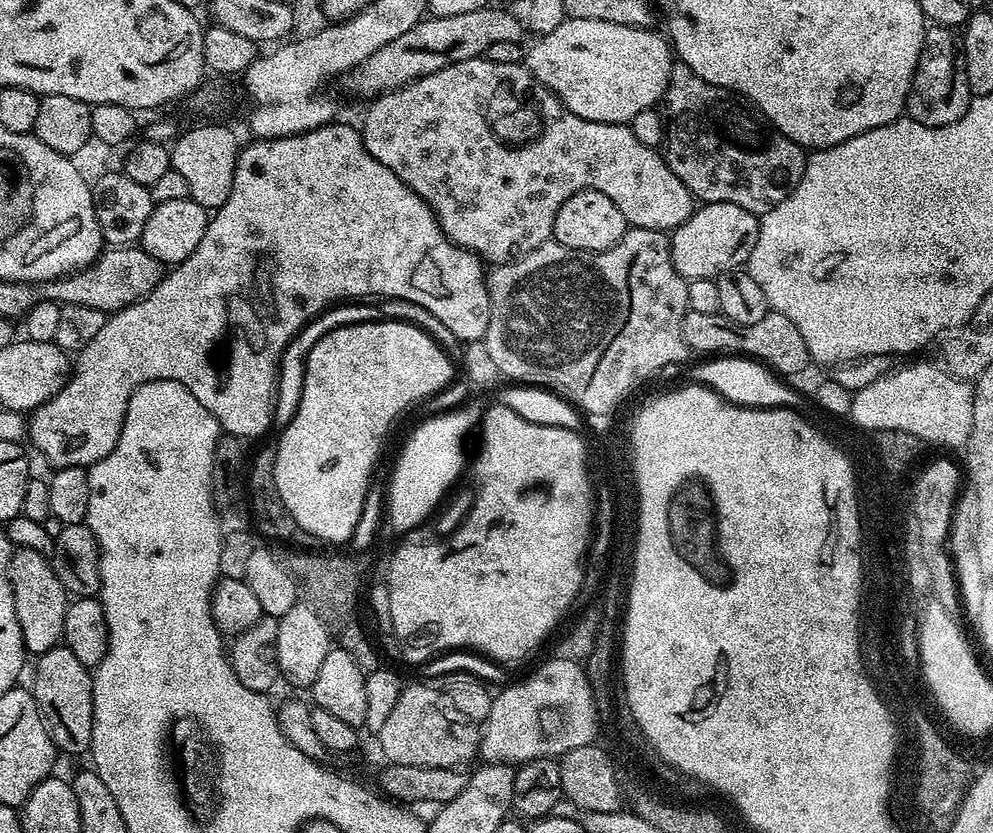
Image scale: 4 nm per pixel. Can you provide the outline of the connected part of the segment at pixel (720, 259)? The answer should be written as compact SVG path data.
M730 202L701 203L682 226L673 228L670 233L674 270L678 270L680 277L687 281L698 278L715 280L723 272L737 271L747 265L750 250L754 250L754 242L758 242L759 229L757 213L742 210L742 206Z

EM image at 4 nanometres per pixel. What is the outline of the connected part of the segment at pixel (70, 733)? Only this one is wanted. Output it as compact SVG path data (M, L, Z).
M57 646L35 657L36 673L32 676L30 691L36 699L40 717L48 727L57 749L64 752L87 753L92 747L92 723L94 722L93 673L70 650Z

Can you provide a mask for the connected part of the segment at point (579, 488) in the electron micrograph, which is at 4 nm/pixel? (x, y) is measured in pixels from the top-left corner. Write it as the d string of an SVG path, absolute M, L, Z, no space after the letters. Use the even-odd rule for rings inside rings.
M502 403L493 404L493 408L483 409L478 425L480 457L476 464L480 467L480 489L472 500L472 509L465 514L464 520L462 516L456 527L445 535L448 536L445 540L436 540L433 544L404 544L393 554L392 561L388 564L388 616L392 619L392 628L396 631L397 638L412 652L447 654L453 650L471 650L496 662L520 660L523 656L530 655L555 630L556 623L567 614L568 607L575 602L576 595L584 584L586 553L594 532L594 487L588 480L590 460L587 455L584 457L581 433L568 426L555 428L535 425Z

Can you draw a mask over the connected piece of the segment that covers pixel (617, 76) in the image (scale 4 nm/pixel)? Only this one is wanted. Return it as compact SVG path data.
M569 18L558 26L558 30L550 30L550 34L533 39L532 49L526 52L526 66L534 74L539 84L545 84L550 91L556 93L557 98L568 107L578 118L586 118L590 122L606 122L607 124L628 124L638 114L647 108L656 108L663 101L664 91L668 89L670 82L670 70L674 63L674 53L671 43L663 31L655 32L655 27L635 28L634 26L622 26L618 22L602 22L594 18Z

